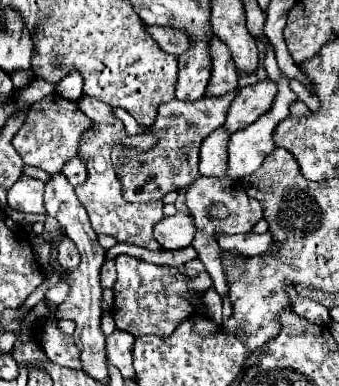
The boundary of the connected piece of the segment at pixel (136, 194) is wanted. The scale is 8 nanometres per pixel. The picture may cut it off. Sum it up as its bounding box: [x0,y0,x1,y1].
[112,90,236,202]

